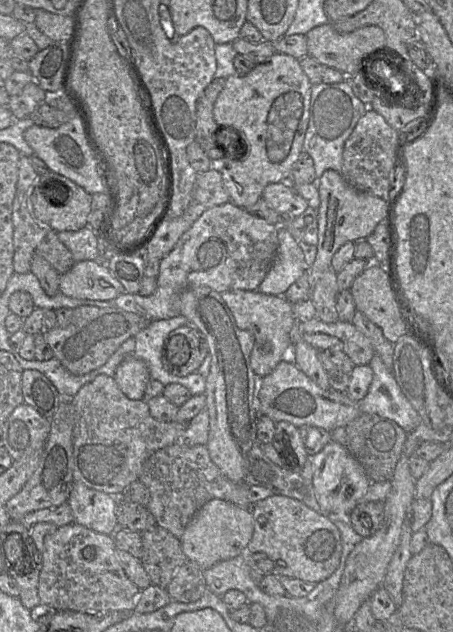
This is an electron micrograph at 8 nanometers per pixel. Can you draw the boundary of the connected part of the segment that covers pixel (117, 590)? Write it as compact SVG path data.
M75 522L67 524L65 526L58 527L53 534L47 535L45 537L44 550L42 554L40 553L40 558L42 557L39 584L38 584L38 595L40 599L40 604L49 605L54 609L56 609L57 611L76 611L80 613L113 612L113 611L134 612L134 608L136 607L136 600L138 599L141 590L127 577L116 556L115 551L116 551L116 544L113 535L101 534L95 532Z

